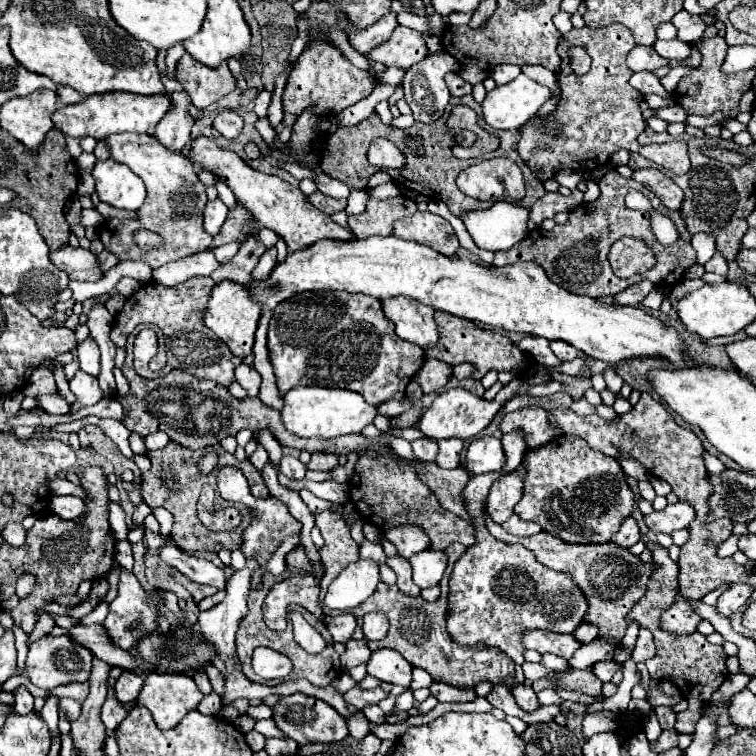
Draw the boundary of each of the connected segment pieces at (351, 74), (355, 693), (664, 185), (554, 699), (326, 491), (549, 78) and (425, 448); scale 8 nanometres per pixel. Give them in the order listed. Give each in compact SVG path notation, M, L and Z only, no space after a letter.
M315 44L315 48L305 48L289 74L283 92L283 112L301 116L303 110L311 108L315 114L339 114L347 106L367 98L375 86L377 80L369 72L355 68L333 44Z
M351 688L349 692L343 694L345 702L355 706L357 710L369 706L369 704L379 704L383 698L387 698L387 692L383 692L381 688L375 690L361 690L361 688Z
M641 168L641 170L635 170L633 180L637 180L639 184L647 186L659 200L663 206L667 208L673 208L677 210L679 208L679 202L683 202L683 192L681 188L667 176L663 176L659 170L653 170L653 168Z
M543 689L537 694L538 701L541 705L560 705L561 698L552 689Z
M282 473L278 474L278 481L282 486L291 490L299 492L302 489L307 489L313 492L315 496L336 504L344 505L349 499L348 483L340 484L334 480L315 482L306 478L293 481Z
M525 66L523 72L525 72L527 76L531 76L535 82L545 84L545 86L549 86L551 90L555 88L555 76L553 76L551 70L547 70L547 68L543 68L543 66Z
M421 438L421 440L415 440L413 444L413 452L419 460L423 462L433 462L435 456L437 456L437 442L431 440L431 438Z

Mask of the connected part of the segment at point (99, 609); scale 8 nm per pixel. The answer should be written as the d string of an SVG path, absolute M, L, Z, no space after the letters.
M102 602L93 611L84 616L80 622L81 624L88 626L89 624L98 623L102 624L109 612L109 604Z

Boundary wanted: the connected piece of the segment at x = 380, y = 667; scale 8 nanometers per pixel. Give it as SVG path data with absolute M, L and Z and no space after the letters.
M377 650L367 660L367 674L381 682L397 684L407 688L411 684L411 664L395 650Z

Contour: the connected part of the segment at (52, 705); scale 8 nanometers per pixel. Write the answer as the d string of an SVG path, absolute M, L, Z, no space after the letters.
M47 698L45 700L45 706L41 710L41 716L43 720L47 722L49 730L55 734L57 732L57 720L59 720L59 714L57 714L57 704L59 704L59 698Z

